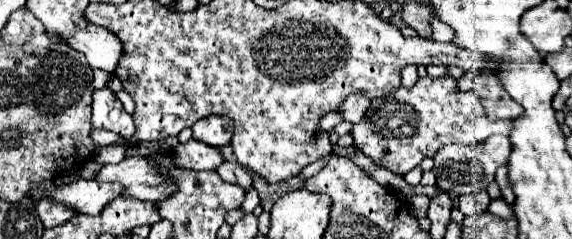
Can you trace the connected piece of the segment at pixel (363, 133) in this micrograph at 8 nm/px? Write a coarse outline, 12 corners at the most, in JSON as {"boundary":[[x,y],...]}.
{"boundary":[[449,75],[373,99],[351,129],[397,175],[443,145],[509,135]]}

